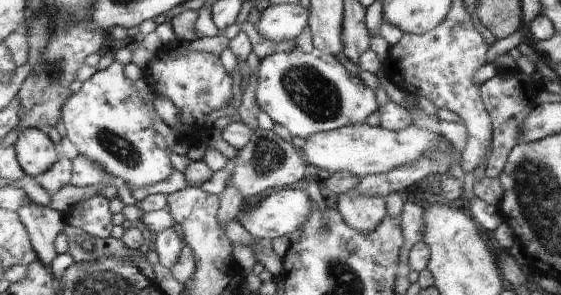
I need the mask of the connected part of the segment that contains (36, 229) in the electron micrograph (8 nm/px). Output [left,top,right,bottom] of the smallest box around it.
[18,202,67,271]

